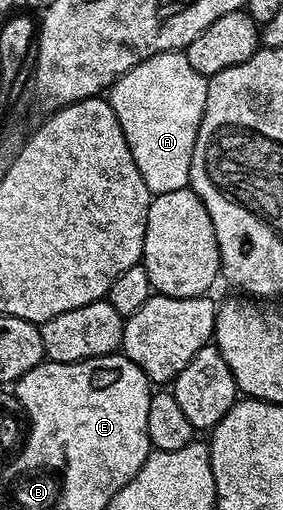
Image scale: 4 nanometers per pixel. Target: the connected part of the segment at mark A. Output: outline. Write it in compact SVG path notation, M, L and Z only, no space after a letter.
M184 51L160 52L127 70L108 89L109 105L115 110L115 118L119 118L119 126L123 130L123 138L127 138L127 146L131 150L131 158L135 158L135 166L139 174L143 174L143 182L147 182L147 190L153 195L171 194L171 190L183 190L190 187L191 158L195 154L195 142L199 134L199 122L203 118L203 110L207 106L208 79L194 70L191 62L187 62Z

